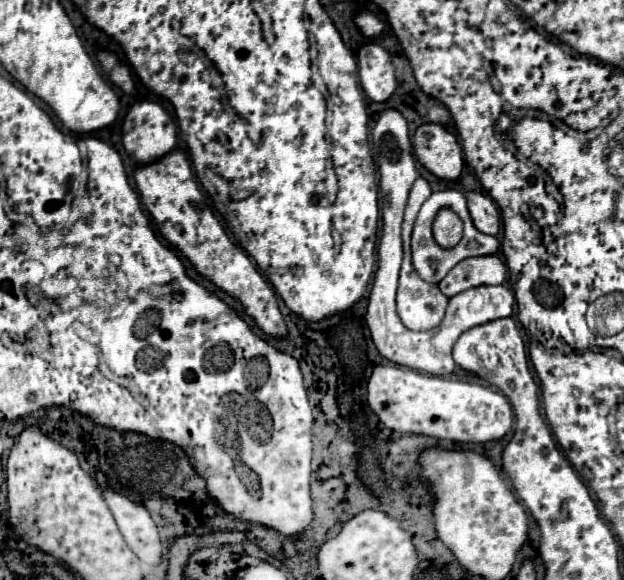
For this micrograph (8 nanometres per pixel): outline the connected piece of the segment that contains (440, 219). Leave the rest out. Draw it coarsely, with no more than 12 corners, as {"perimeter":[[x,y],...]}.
{"perimeter":[[449,208],[439,210],[433,238],[453,248],[463,236],[461,218]]}

